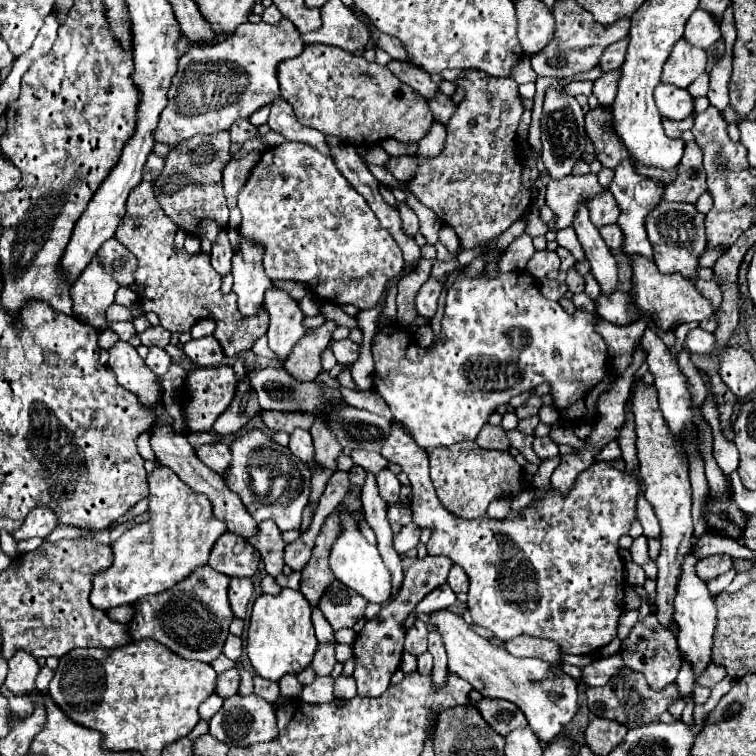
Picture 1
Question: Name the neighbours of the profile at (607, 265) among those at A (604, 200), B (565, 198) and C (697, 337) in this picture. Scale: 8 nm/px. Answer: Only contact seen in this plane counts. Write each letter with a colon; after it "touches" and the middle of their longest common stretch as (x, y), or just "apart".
A: touches (590, 218)
B: touches (576, 212)
C: apart

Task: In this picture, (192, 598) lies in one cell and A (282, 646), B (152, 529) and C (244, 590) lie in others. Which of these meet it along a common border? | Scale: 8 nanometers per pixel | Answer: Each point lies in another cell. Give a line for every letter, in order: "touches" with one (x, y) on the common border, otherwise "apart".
A: apart
B: touches (172, 586)
C: touches (228, 599)

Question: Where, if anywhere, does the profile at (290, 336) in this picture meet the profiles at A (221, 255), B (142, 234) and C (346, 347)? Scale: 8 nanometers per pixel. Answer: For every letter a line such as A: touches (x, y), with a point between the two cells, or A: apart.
A: apart
B: touches (269, 318)
C: apart

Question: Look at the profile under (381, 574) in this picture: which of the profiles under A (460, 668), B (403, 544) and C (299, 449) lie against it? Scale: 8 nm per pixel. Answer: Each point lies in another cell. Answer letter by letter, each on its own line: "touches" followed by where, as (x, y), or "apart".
A: apart
B: apart
C: apart

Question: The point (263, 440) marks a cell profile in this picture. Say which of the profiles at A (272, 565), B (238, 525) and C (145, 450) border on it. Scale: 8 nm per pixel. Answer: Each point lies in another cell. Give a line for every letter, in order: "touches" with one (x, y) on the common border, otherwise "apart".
A: touches (273, 522)
B: touches (240, 500)
C: apart

